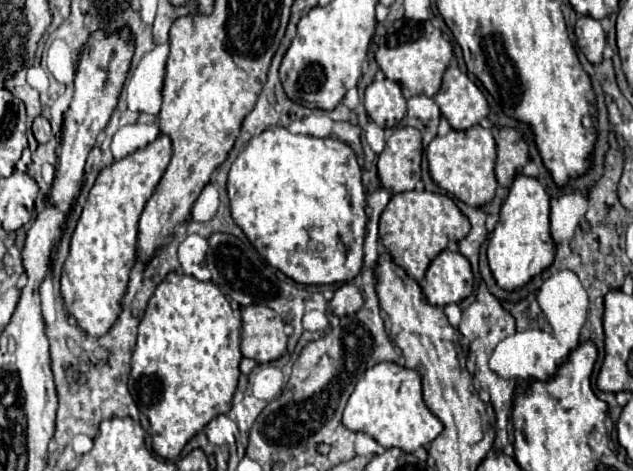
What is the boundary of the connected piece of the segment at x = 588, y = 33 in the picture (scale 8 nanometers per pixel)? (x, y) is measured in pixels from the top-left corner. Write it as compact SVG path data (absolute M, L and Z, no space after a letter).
M580 17L576 21L576 35L580 51L592 65L598 65L602 61L602 51L606 47L606 35L600 27L600 21L592 17Z

